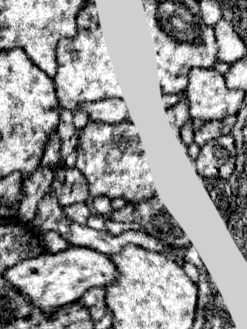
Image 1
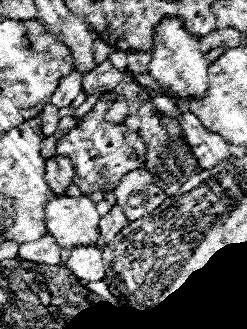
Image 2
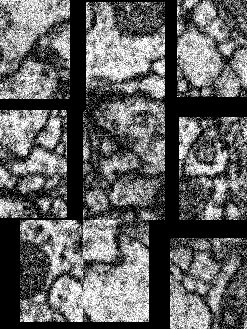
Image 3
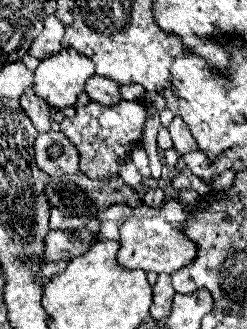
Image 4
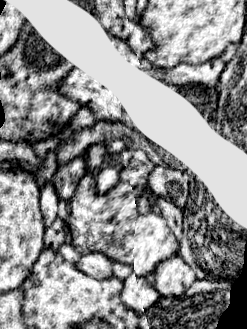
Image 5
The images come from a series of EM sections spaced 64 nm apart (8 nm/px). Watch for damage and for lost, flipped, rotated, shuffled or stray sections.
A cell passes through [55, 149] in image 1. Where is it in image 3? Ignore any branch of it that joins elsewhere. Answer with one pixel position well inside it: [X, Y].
[50, 136]

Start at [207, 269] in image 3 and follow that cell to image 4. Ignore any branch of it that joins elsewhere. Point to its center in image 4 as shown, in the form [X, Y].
[62, 245]

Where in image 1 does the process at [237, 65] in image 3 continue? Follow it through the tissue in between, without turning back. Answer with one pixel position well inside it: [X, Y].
[246, 73]

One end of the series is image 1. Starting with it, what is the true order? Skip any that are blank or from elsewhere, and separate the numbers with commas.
1, 5, 2, 4, 3

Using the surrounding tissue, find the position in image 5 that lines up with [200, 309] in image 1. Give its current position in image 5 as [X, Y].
[246, 14]

